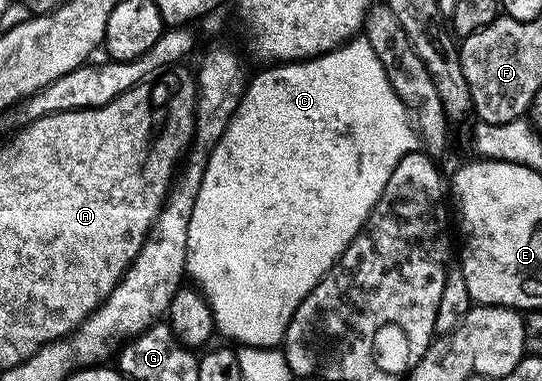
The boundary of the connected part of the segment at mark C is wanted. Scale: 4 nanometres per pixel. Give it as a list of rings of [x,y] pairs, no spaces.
[[[357,35],[344,45],[331,49],[321,57],[312,57],[309,61],[276,63],[264,70],[256,78],[249,80],[240,96],[238,107],[218,143],[212,148],[210,159],[206,163],[206,175],[202,175],[202,187],[198,187],[198,199],[194,199],[194,215],[190,215],[190,227],[186,235],[186,273],[191,284],[204,297],[219,336],[229,337],[237,341],[237,346],[250,348],[277,348],[283,342],[286,331],[290,327],[290,319],[294,311],[314,291],[314,287],[332,270],[340,260],[346,247],[360,234],[360,228],[366,223],[374,203],[386,187],[394,167],[408,153],[417,148],[418,138],[408,119],[406,107],[386,79],[386,71],[382,71],[382,63],[378,63],[378,55],[374,55],[374,47],[370,47],[367,36]]]

